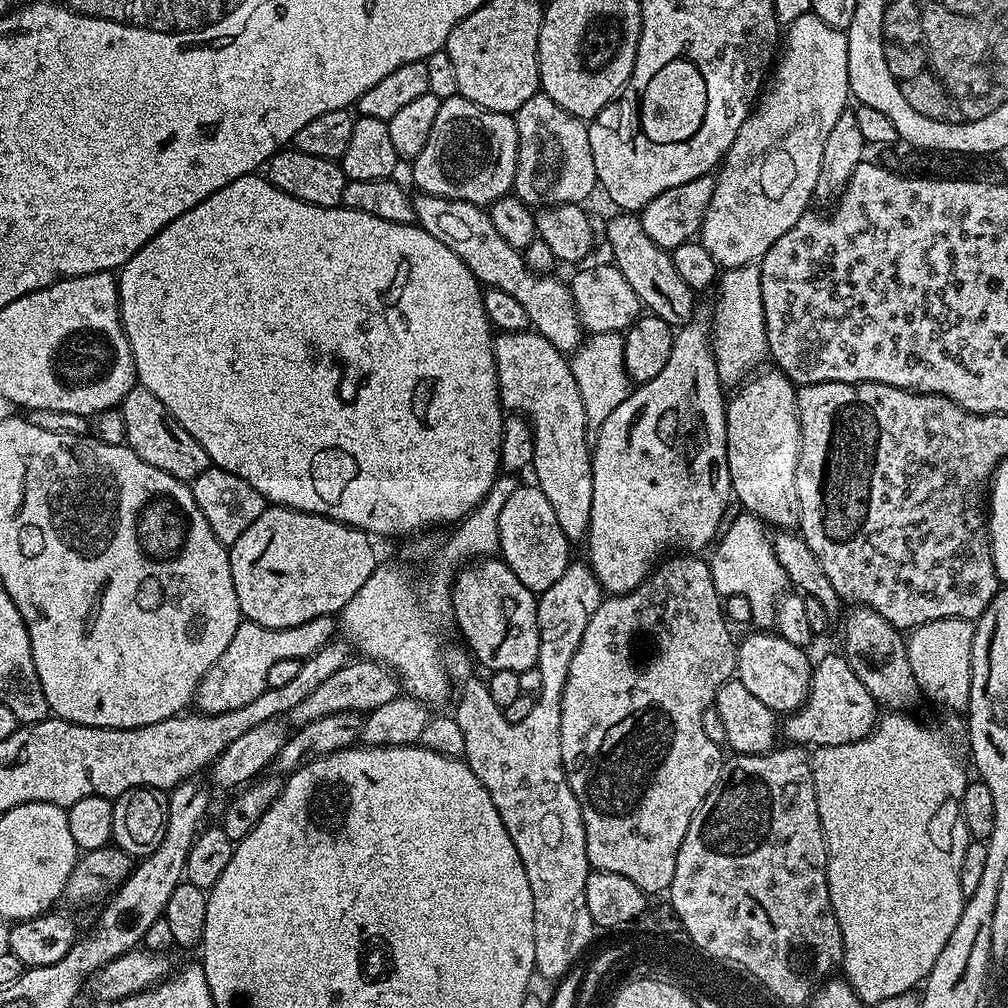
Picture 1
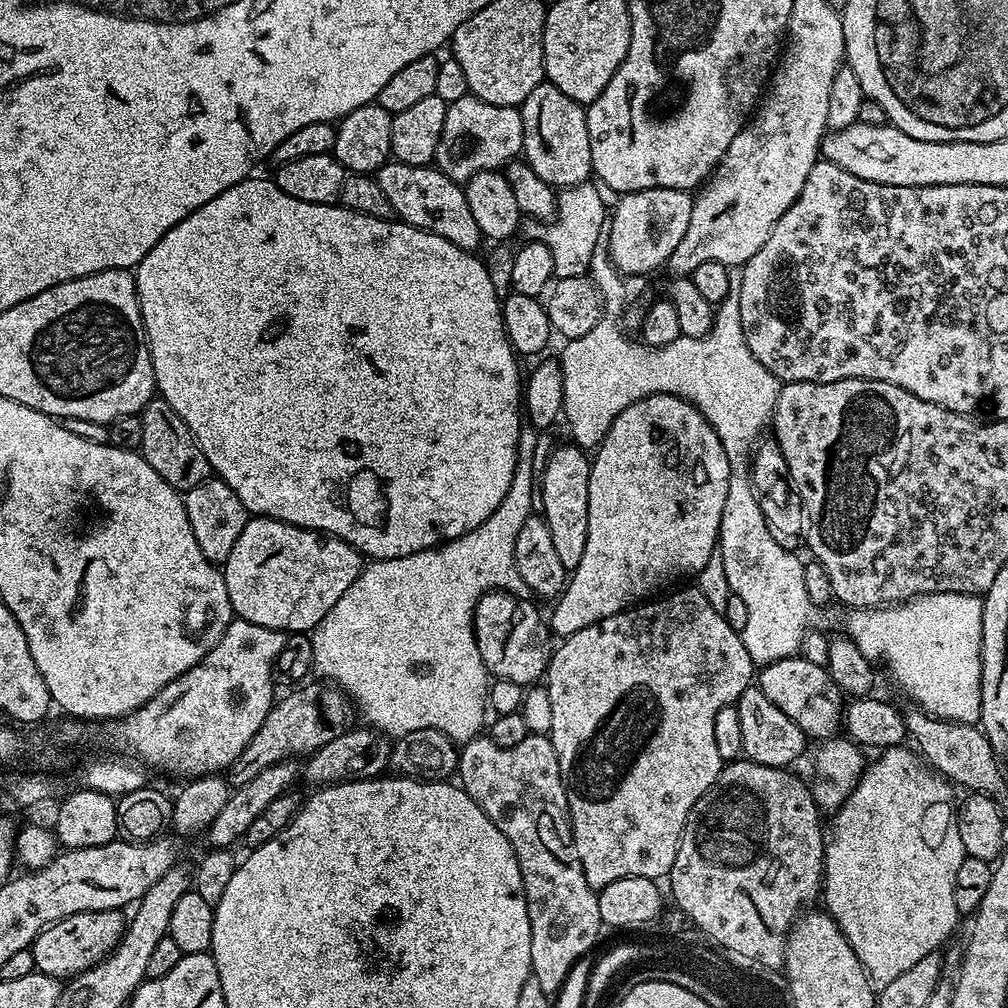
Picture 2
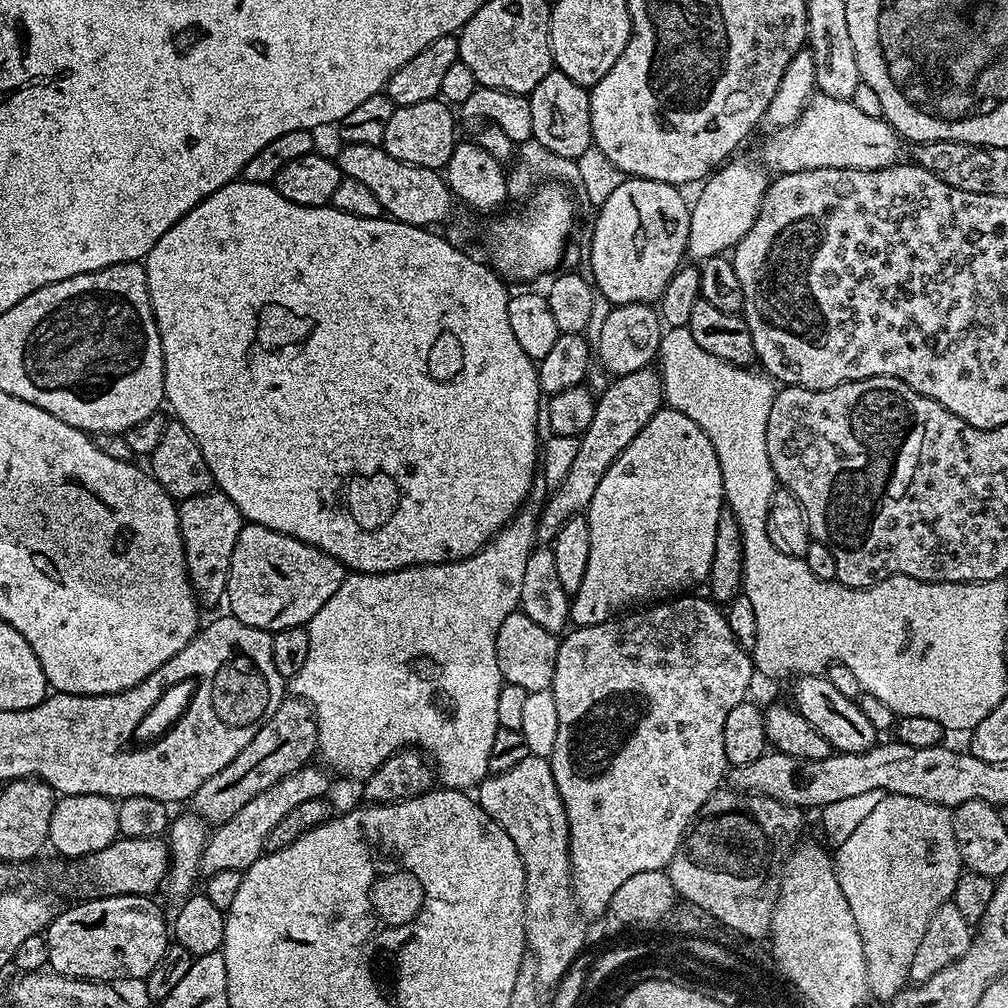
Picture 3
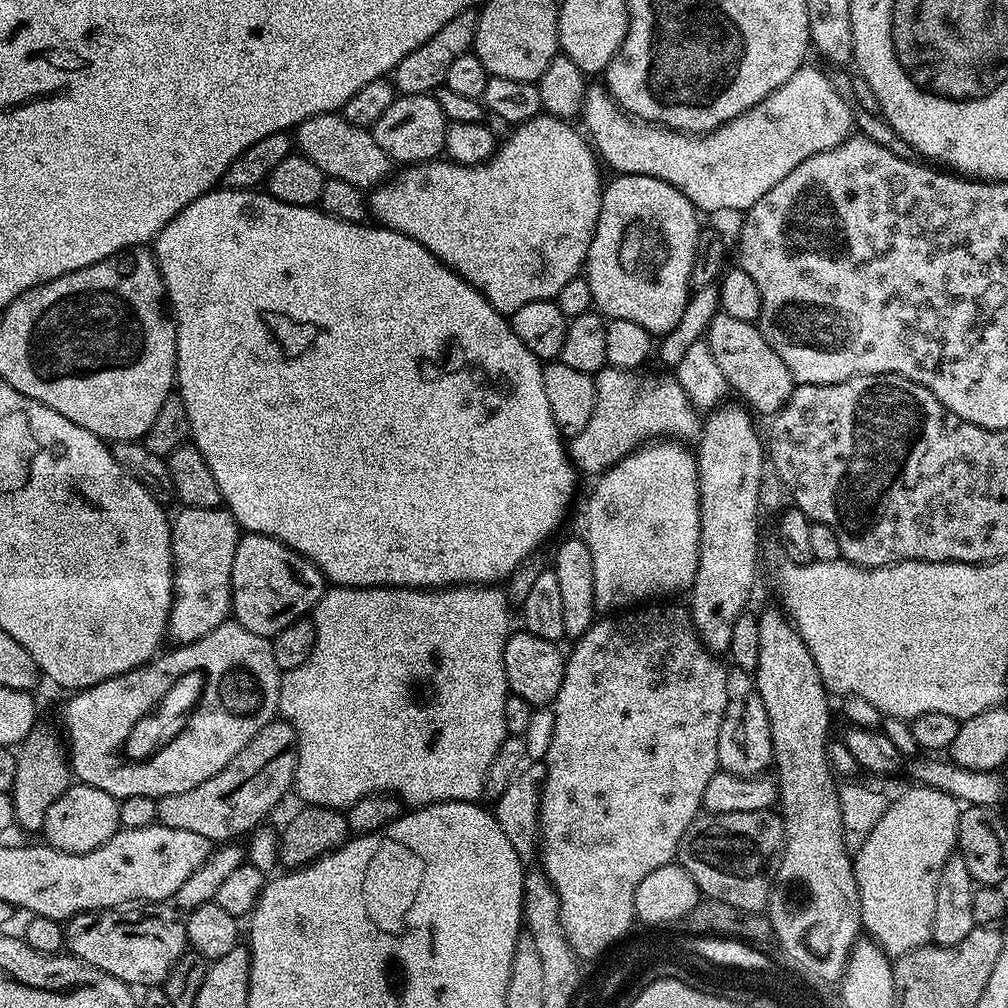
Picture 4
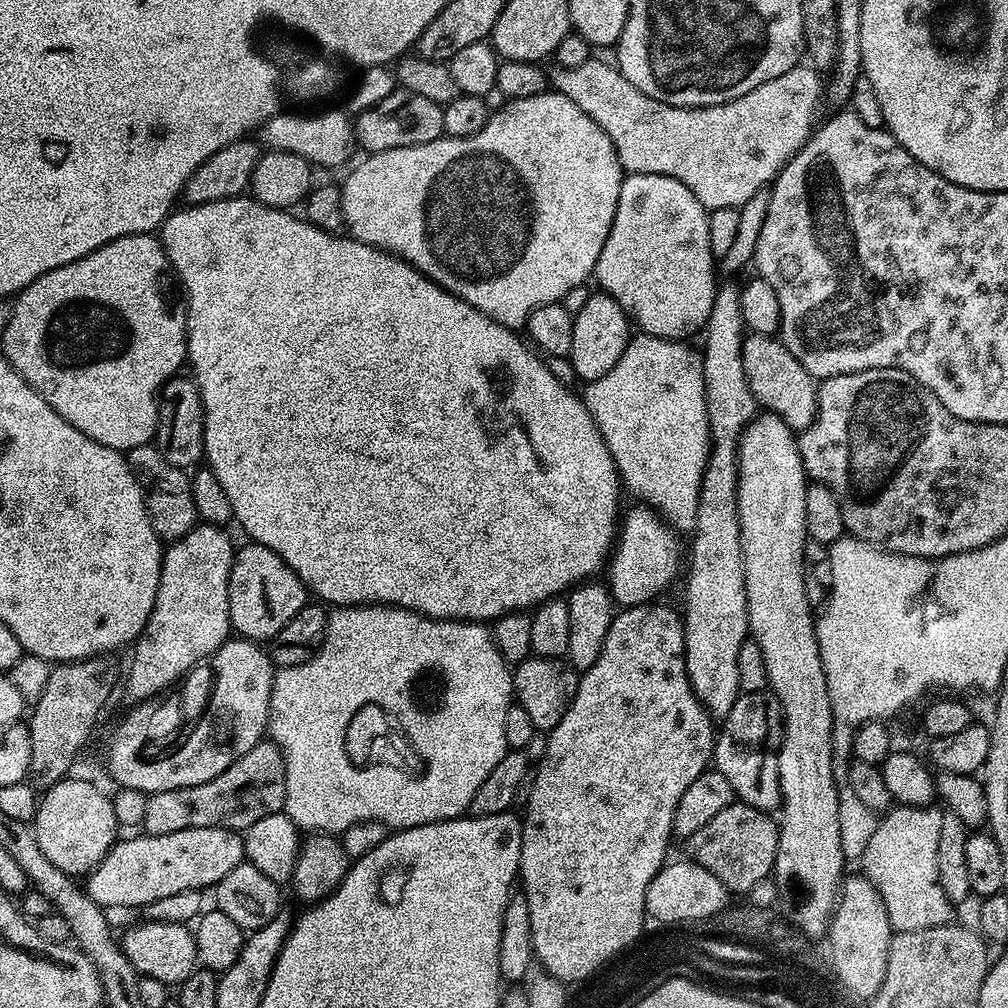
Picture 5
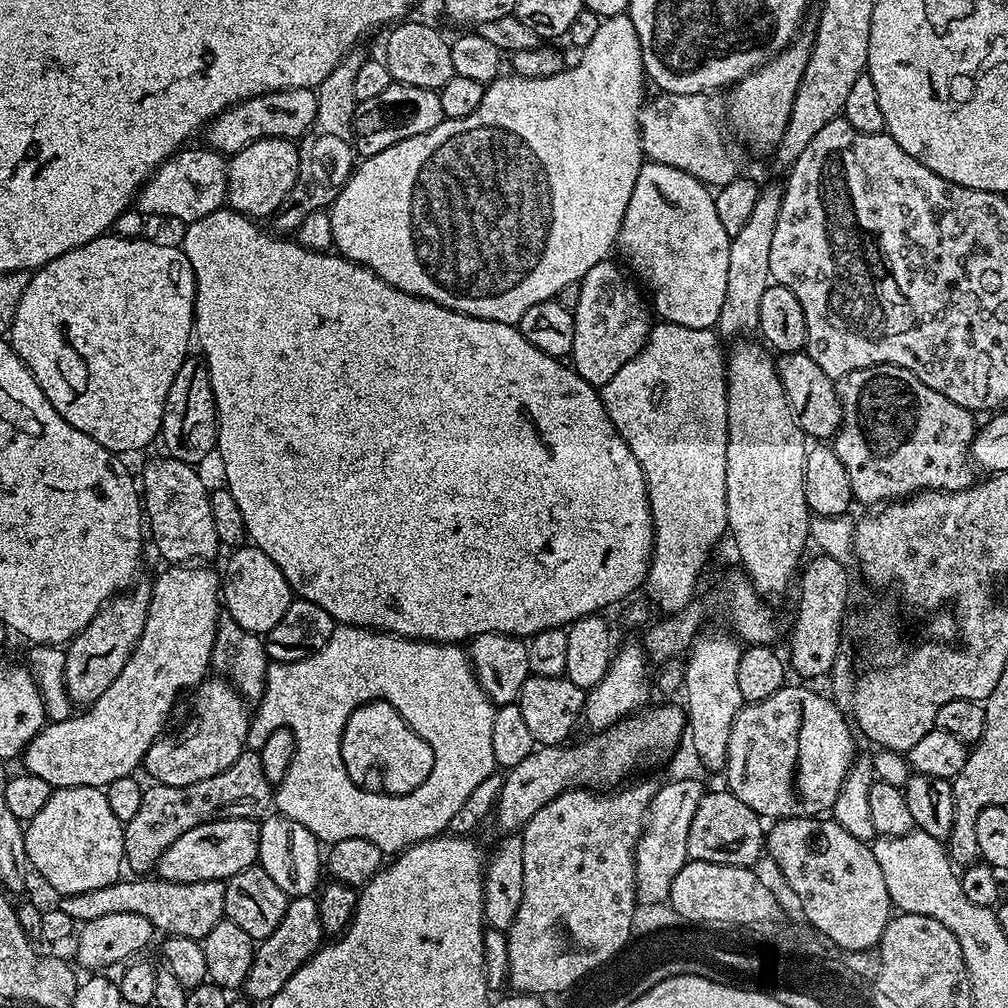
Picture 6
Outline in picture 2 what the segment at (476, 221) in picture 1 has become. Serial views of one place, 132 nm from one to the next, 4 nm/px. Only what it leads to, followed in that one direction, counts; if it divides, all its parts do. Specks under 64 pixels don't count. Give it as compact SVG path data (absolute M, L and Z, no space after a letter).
M392 158L374 175L378 186L382 186L382 194L386 194L393 213L403 223L412 224L416 228L427 228L460 248L476 250L482 244L478 222L474 222L474 214L470 214L470 205L466 203L463 187L446 178L446 174L442 174L439 168L410 166Z

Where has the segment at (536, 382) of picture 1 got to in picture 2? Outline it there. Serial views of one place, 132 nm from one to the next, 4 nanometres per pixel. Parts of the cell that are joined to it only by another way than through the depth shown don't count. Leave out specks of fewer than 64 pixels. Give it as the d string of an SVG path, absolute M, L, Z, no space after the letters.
M567 442L553 447L546 466L538 480L538 500L544 503L542 519L548 524L550 539L554 541L554 550L558 553L565 570L571 570L582 562L582 553L586 551L586 530L588 529L588 506L590 503L590 456L575 443Z

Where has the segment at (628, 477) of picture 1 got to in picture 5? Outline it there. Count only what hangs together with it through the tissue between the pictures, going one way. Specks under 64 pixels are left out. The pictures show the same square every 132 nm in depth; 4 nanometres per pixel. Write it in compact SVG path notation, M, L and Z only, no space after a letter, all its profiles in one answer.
M647 506L636 507L640 508L632 508L629 512L627 509L619 521L618 535L614 541L614 551L611 553L610 563L606 568L606 573L608 572L606 587L613 601L621 609L633 608L639 604L653 603L659 597L656 595L664 591L671 582L676 568L679 564L682 564L682 556L680 560L680 548L675 540L677 537L674 535L673 529L664 523L664 517L659 512Z

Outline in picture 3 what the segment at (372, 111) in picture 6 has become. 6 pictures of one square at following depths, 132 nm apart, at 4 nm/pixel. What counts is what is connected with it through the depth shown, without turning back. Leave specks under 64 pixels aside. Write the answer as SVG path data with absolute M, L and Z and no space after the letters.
M427 100L414 102L414 106L402 106L390 114L390 122L386 125L383 147L390 158L398 158L398 162L410 162L414 166L423 168L443 169L450 162L450 154L455 150L458 137L456 137L456 120L452 117L453 109L443 100Z

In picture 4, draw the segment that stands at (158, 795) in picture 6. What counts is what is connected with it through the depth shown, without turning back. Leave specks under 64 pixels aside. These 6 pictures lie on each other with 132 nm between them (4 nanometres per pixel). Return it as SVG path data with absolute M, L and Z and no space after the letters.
M271 720L214 778L198 782L194 790L182 794L166 794L156 800L156 823L170 830L190 830L213 842L232 842L249 835L276 807L293 787L296 753L296 731L287 720Z

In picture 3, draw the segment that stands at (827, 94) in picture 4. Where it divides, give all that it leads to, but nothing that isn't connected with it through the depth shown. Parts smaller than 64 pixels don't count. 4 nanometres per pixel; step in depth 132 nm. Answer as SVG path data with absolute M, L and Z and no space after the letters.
M813 95L798 119L777 127L773 132L776 133L764 144L763 163L776 174L823 168L878 170L901 159L902 140L896 129L883 118L862 114L851 100Z

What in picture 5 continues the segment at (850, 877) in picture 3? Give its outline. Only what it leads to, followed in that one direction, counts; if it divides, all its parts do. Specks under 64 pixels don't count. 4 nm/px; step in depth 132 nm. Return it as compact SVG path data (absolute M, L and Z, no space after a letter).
M893 807L883 813L882 819L874 830L874 838L870 838L870 846L866 846L866 854L862 858L863 875L878 890L882 902L886 906L886 914L890 918L893 929L896 932L909 931L908 920L916 920L921 928L933 928L939 924L949 923L948 908L950 902L946 894L940 891L938 882L938 830L942 812L939 807L926 808Z

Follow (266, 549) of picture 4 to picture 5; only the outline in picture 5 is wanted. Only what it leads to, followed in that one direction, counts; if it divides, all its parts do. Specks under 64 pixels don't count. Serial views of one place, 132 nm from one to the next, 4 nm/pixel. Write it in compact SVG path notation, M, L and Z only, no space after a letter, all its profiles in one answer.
M255 542L245 545L245 548L237 547L232 558L228 583L230 618L233 629L243 639L268 642L309 603L310 593L298 574L294 574L294 570L290 570L274 550Z

